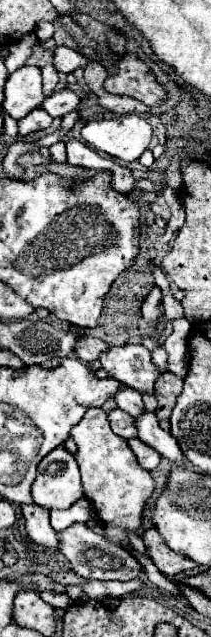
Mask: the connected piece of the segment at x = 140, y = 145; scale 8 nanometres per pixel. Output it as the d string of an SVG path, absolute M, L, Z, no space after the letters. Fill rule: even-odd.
M121 115L115 119L89 121L81 129L81 137L95 149L105 151L123 161L135 161L149 147L153 129L139 115Z

